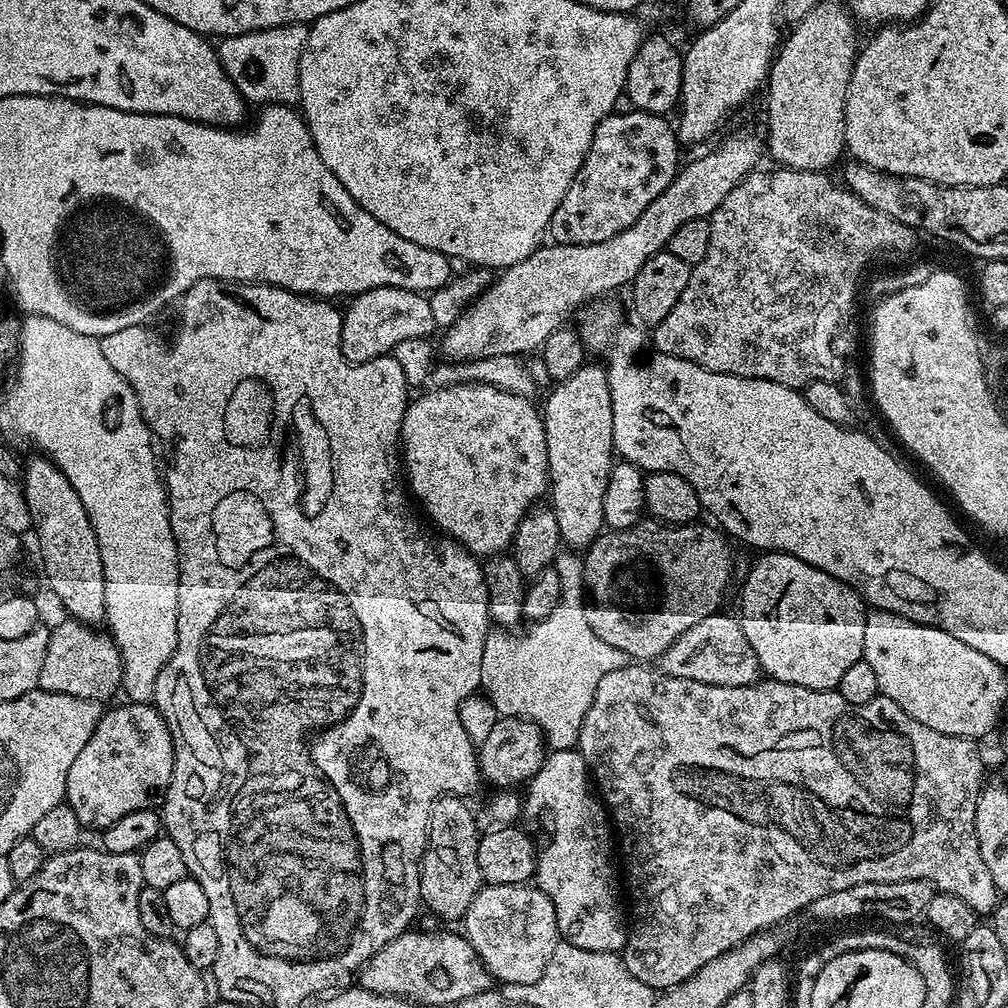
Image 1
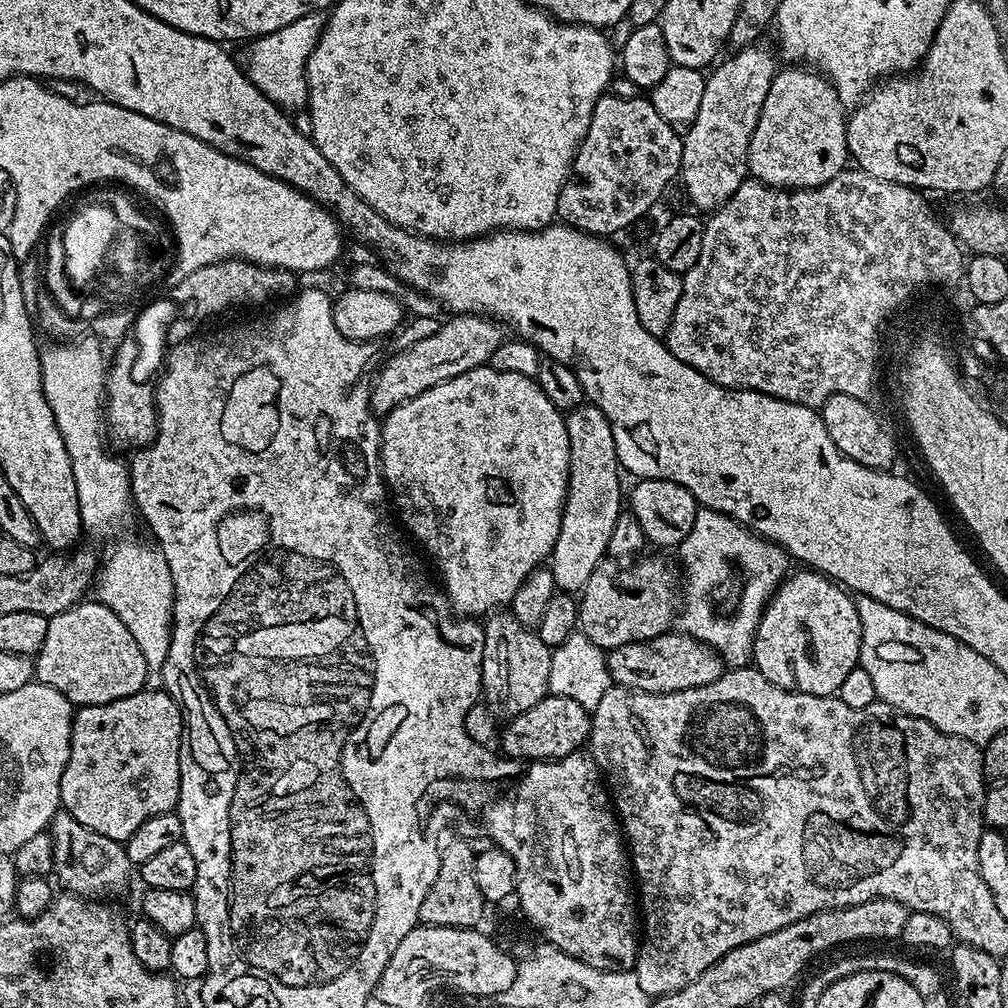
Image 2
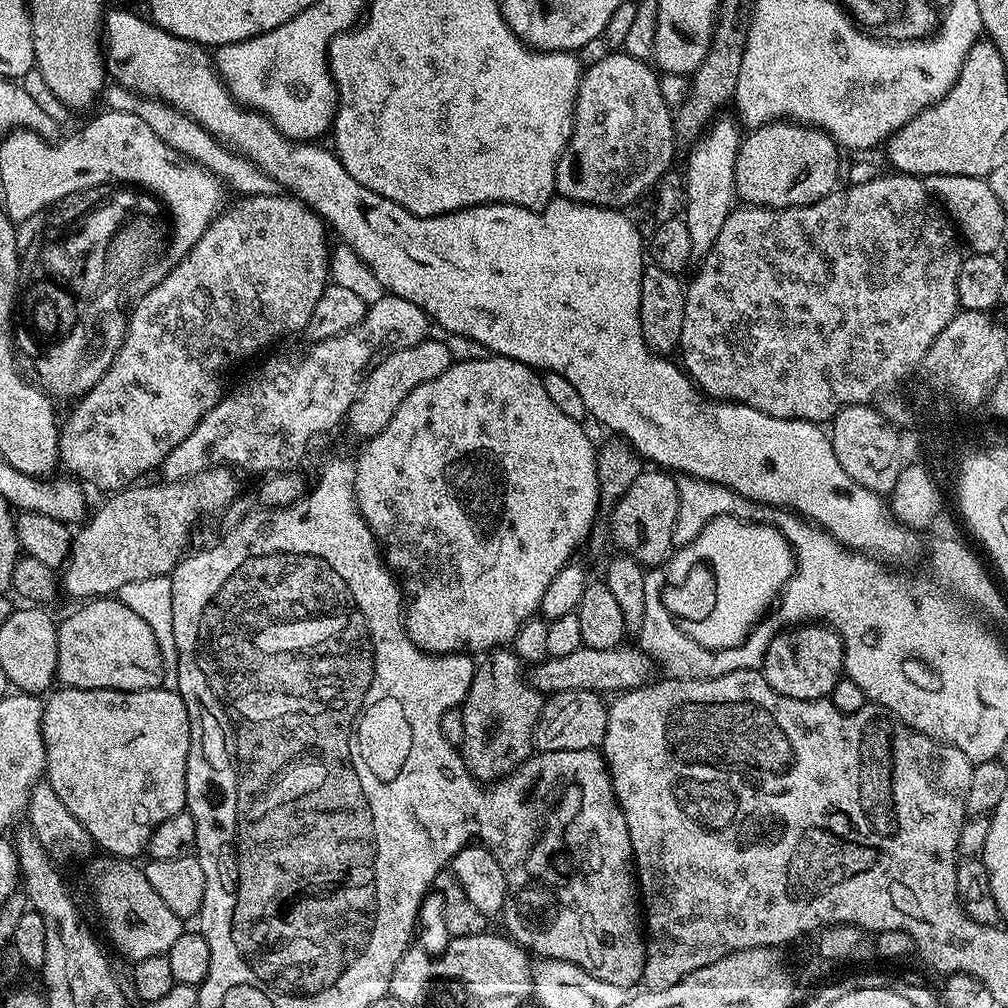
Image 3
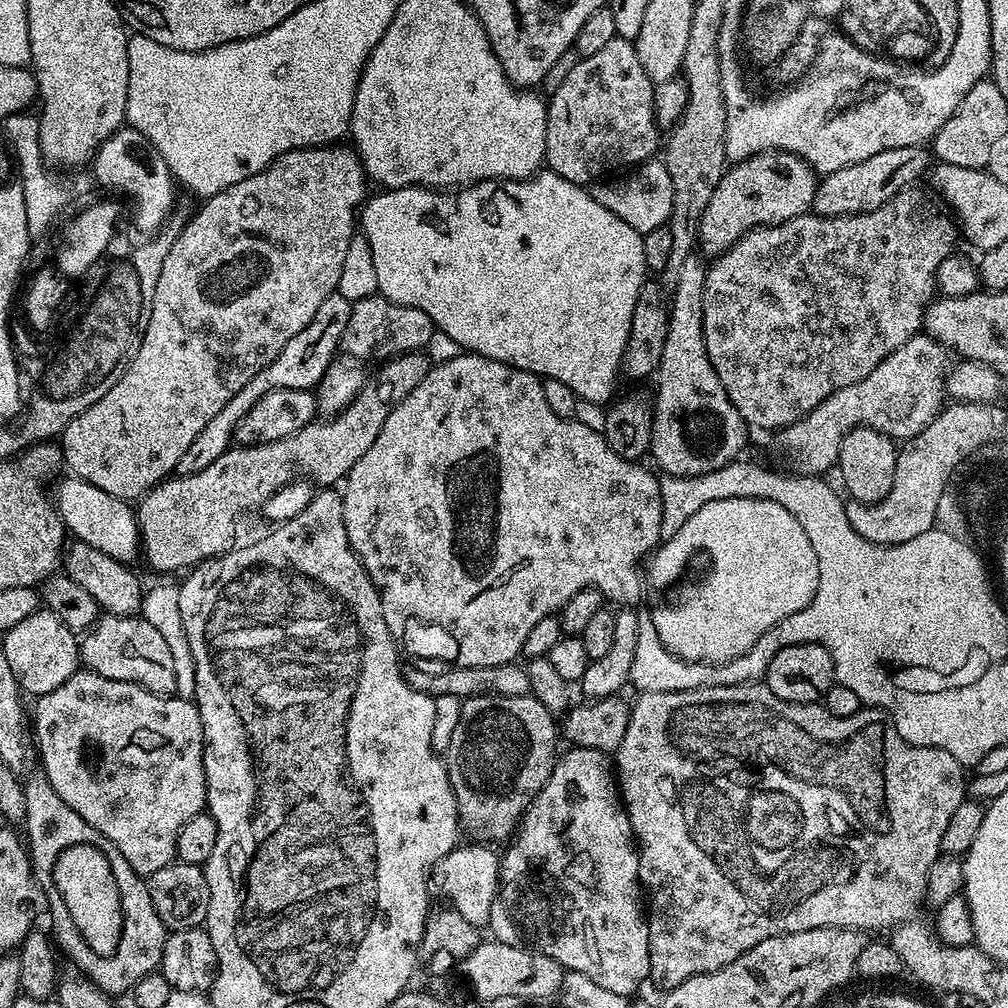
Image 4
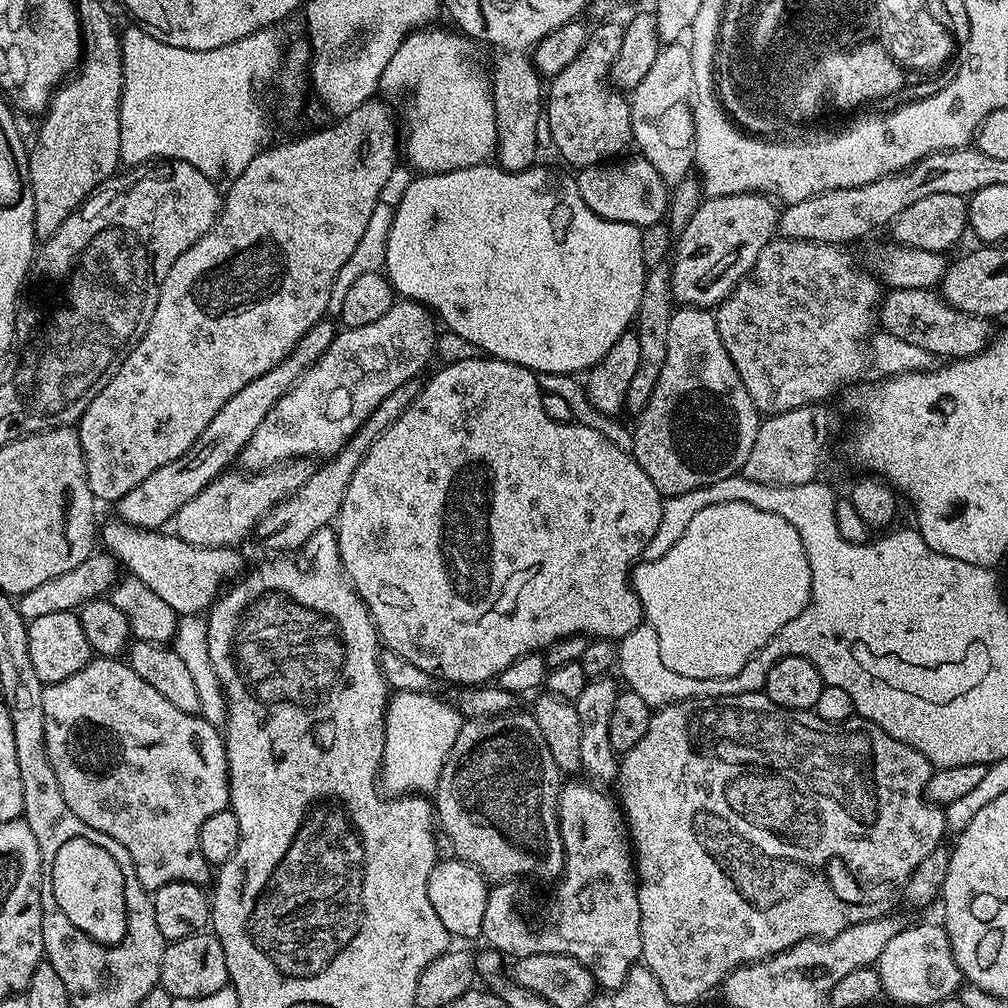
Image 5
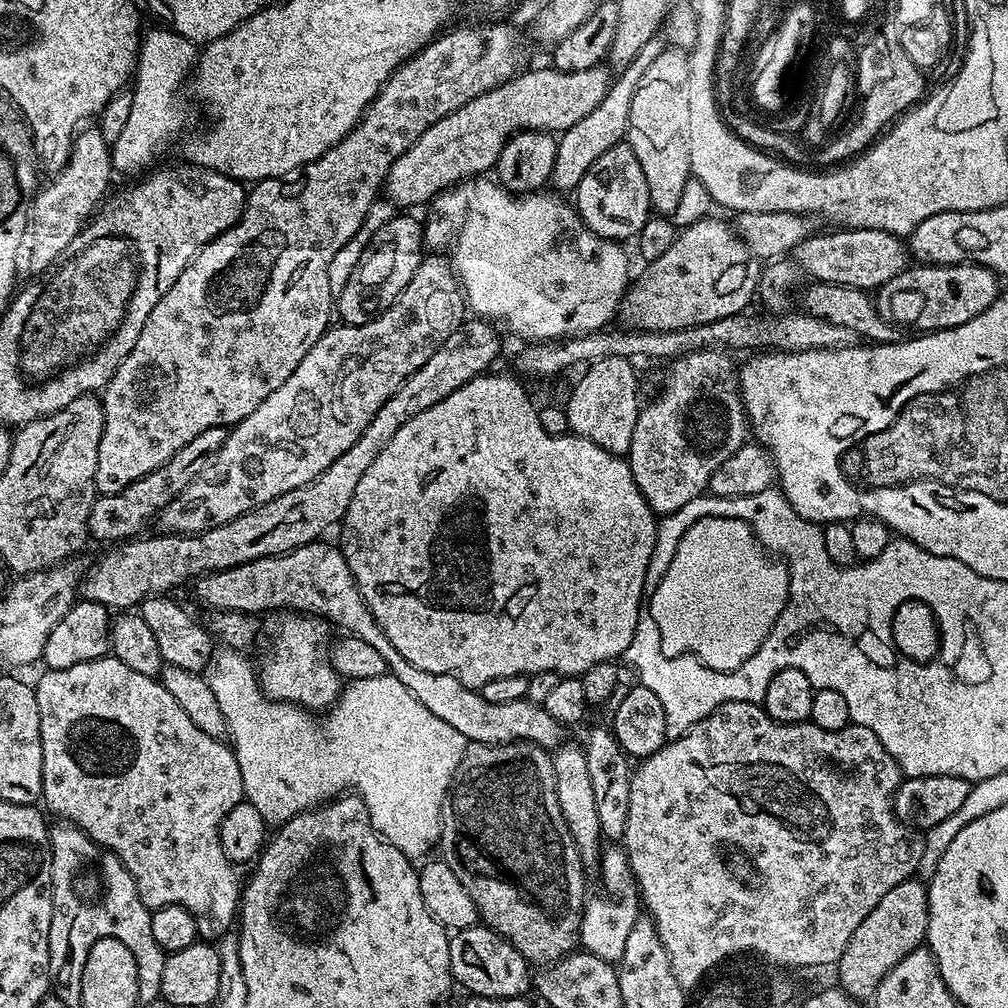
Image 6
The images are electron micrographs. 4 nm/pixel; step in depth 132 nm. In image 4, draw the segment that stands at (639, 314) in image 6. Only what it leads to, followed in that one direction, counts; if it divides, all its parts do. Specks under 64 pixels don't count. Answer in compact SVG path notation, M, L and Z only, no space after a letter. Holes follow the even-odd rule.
M759 152L748 160L733 163L718 182L700 219L698 240L702 248L704 244L703 255L715 258L756 228L805 215L814 202L817 183L814 169L792 152Z

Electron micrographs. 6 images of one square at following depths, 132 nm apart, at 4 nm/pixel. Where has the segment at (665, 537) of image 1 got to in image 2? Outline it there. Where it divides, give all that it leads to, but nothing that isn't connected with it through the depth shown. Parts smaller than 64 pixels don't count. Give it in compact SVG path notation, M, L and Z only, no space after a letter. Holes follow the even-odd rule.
M647 556L625 564L605 558L600 561L594 574L590 574L590 582L586 582L578 596L578 628L586 638L590 638L590 642L594 642L594 646L611 650L630 642L660 636L673 627L674 605L678 596L672 593L672 583L676 580L672 564L660 556Z

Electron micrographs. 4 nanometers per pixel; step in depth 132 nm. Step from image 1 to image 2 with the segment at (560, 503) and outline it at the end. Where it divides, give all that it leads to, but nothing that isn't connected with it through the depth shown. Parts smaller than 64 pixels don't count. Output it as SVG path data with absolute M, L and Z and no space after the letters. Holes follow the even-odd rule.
M585 402L567 413L566 434L570 434L568 493L564 499L562 526L558 530L558 542L554 542L550 567L559 591L579 594L583 592L586 582L590 582L590 574L594 574L600 561L608 556L610 533L622 511L622 469L616 457L614 430L610 430L610 422L606 422L606 414L602 414L598 406Z

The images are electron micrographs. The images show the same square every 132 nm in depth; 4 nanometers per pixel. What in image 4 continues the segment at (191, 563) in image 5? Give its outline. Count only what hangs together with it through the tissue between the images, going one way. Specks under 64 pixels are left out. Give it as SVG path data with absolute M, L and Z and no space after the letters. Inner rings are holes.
M65 475L65 480L54 491L56 511L69 533L72 532L79 543L94 546L94 550L102 550L115 560L132 562L142 548L140 526L136 522L133 505L126 500L114 498L114 494L106 494L106 490L98 490L98 486L90 486L90 482L78 479L77 476Z

